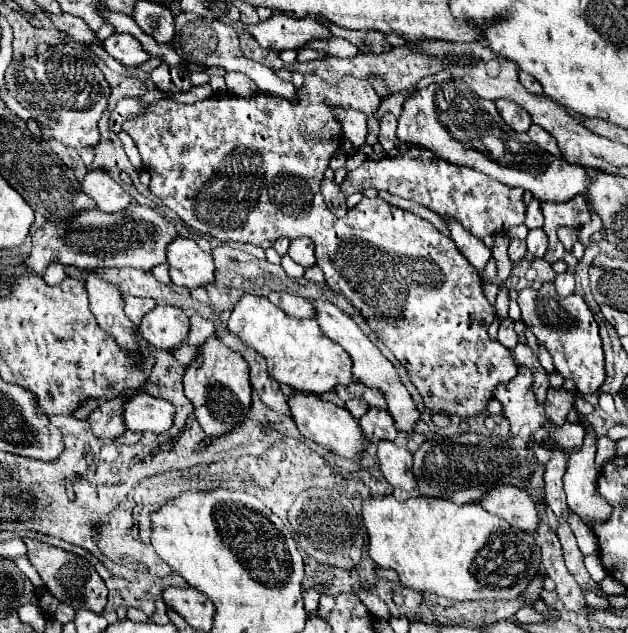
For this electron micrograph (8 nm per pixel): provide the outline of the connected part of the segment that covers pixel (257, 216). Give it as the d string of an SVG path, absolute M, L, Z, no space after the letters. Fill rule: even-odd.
M305 75L305 83L303 83L303 89L297 89L297 103L281 97L281 95L271 95L271 93L257 93L255 97L239 97L239 95L231 95L227 91L221 91L221 93L215 93L213 97L209 99L203 99L199 103L177 103L173 99L161 99L153 105L147 107L147 111L141 115L141 117L135 117L135 119L129 119L123 123L123 129L133 137L141 157L143 157L143 165L145 165L145 171L149 171L151 175L151 183L149 183L149 189L155 197L159 197L167 207L171 207L189 227L197 229L199 233L203 235L211 235L219 241L235 241L235 243L251 243L251 245L257 245L261 249L269 249L275 239L279 237L287 237L287 239L297 239L297 237L309 237L313 239L315 247L317 247L317 265L321 267L321 271L325 273L325 279L327 279L327 285L329 289L337 289L343 297L347 297L351 301L351 305L365 317L365 321L369 323L369 327L373 329L373 333L393 351L393 355L403 363L403 367L407 369L409 377L411 377L411 383L417 387L417 391L421 393L423 401L425 401L425 407L429 411L447 411L447 413L453 413L453 415L459 415L459 417L471 417L471 415L477 415L477 413L483 413L485 407L487 407L487 399L493 395L493 387L499 385L499 383L505 383L509 379L513 379L517 375L517 363L515 359L511 357L509 349L505 349L501 343L497 341L491 341L489 335L487 335L487 327L493 323L495 319L495 311L493 307L489 305L489 301L485 299L483 291L481 291L481 275L479 271L459 253L457 245L453 239L441 235L429 221L405 211L405 209L399 209L399 207L393 207L389 205L387 201L383 201L381 197L363 197L351 211L347 211L347 215L343 219L337 219L335 223L335 217L333 213L329 211L329 207L325 205L323 197L321 197L321 181L323 181L323 175L325 175L325 169L329 167L329 159L333 157L333 153L343 145L343 129L341 129L341 123L337 121L337 117L333 115L333 109L335 107L343 107L343 109L357 109L357 111L363 111L367 115L367 125L369 125L369 131L379 135L379 121L375 117L375 111L379 109L379 95L375 93L375 89L363 81L363 79L357 79L353 75L345 75L337 85L329 85L327 81L323 81L321 77L317 75Z

